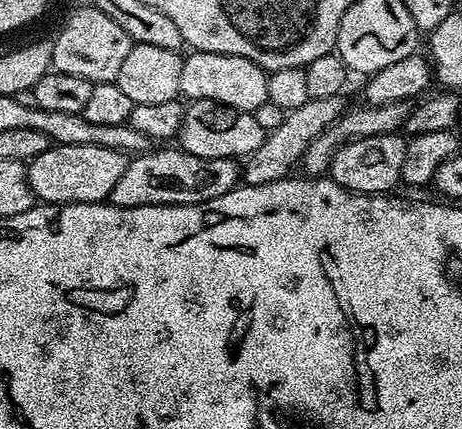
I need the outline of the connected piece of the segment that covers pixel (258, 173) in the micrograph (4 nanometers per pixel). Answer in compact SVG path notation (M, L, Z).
M341 95L326 96L325 98L309 98L302 108L294 108L283 115L281 123L273 130L265 133L262 144L253 154L249 154L242 162L242 182L246 186L257 186L258 184L270 184L293 173L292 165L303 159L304 152L318 135L330 124L339 120L346 109L345 99Z

